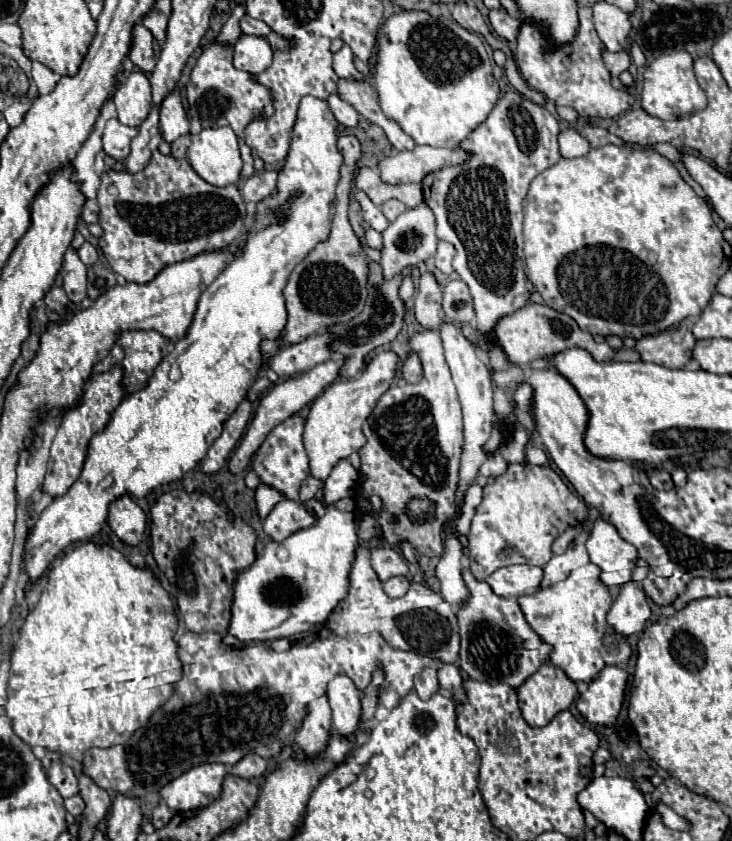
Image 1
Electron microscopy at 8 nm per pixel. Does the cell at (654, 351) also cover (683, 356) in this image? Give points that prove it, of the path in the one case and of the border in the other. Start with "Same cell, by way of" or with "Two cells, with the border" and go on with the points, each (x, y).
Same cell, by way of (667, 360)

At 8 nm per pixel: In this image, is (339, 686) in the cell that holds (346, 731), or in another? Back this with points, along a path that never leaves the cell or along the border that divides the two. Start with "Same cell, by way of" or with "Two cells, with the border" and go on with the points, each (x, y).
Same cell, by way of (348, 720), (337, 697)

